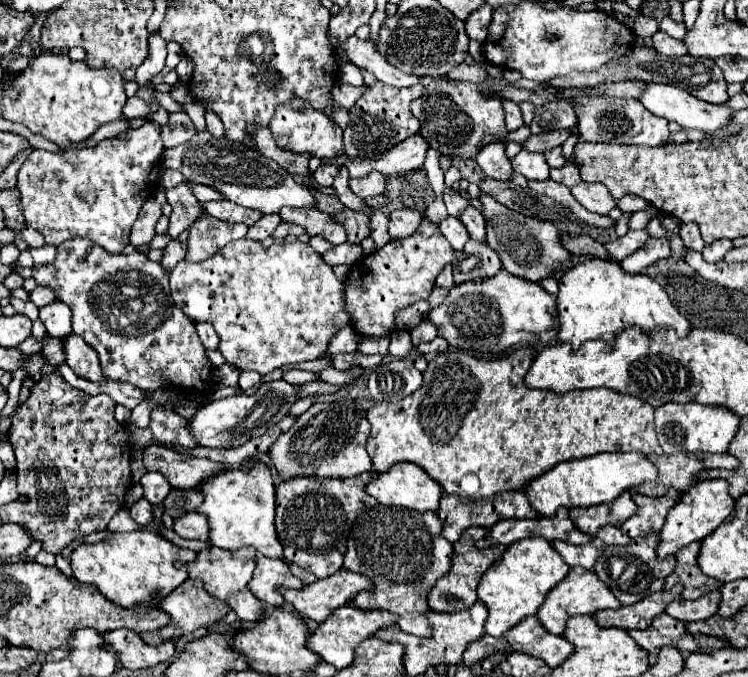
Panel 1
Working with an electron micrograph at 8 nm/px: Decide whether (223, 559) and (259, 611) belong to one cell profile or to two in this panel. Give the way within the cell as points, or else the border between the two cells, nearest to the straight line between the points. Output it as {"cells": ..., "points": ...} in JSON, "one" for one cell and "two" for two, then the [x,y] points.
{"cells":"one","points":[[238,597]]}

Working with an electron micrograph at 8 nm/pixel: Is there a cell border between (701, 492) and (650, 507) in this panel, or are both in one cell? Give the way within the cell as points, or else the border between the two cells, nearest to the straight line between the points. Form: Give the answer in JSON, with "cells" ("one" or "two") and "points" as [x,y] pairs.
{"cells":"two","points":[[659,536],[663,529],[664,519],[667,519],[668,511],[679,502],[682,495]]}

